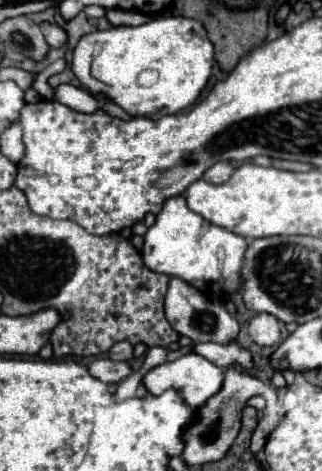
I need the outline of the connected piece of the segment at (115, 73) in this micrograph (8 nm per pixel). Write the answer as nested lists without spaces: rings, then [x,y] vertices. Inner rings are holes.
[[[159,17],[137,27],[95,31],[77,43],[71,69],[97,97],[109,97],[133,117],[161,119],[191,107],[212,74],[213,43],[197,19]]]

